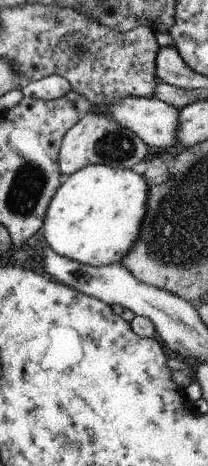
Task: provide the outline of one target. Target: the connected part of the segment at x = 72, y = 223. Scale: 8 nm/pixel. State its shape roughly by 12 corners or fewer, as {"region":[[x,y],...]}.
{"region":[[131,168],[63,178],[39,233],[60,256],[121,264],[150,185]]}

